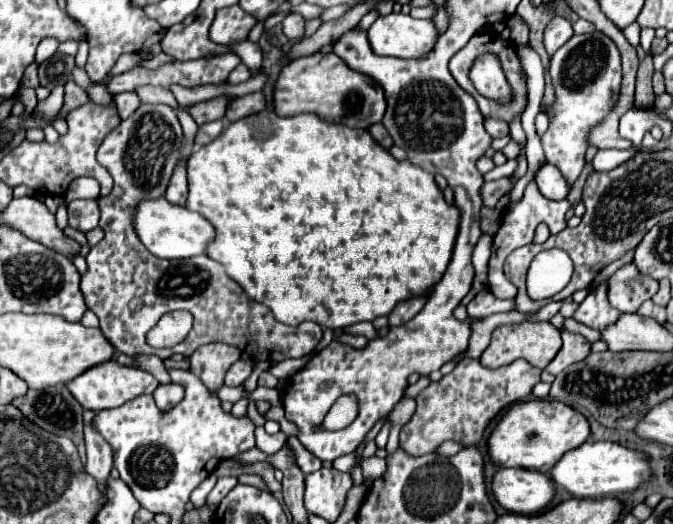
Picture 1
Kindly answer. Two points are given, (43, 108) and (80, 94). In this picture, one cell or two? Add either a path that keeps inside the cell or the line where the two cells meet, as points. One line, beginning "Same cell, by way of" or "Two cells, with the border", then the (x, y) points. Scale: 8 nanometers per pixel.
Two cells, with the border (57, 117), (57, 112), (59, 112), (59, 110), (61, 110), (61, 108), (63, 107), (65, 93), (64, 86)

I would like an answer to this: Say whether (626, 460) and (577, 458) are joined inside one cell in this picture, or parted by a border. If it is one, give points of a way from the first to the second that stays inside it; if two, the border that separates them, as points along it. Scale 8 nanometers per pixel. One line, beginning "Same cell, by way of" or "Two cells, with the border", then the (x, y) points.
Same cell, by way of (621, 465)

